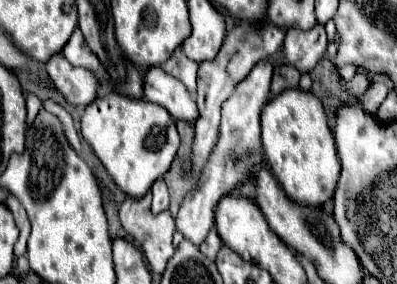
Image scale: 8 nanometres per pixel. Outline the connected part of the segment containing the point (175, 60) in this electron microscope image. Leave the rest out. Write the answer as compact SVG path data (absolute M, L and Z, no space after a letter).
M180 47L172 53L172 57L170 57L168 61L164 61L164 63L162 63L162 69L164 69L166 73L172 73L176 79L180 79L180 81L186 85L186 89L192 93L192 97L194 97L198 63L190 61L190 59L182 53L182 49L180 49Z

